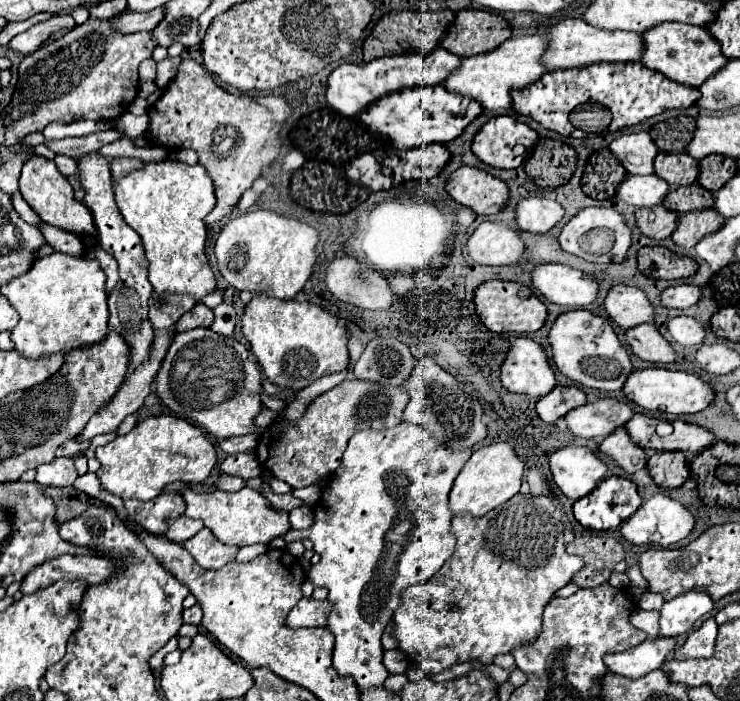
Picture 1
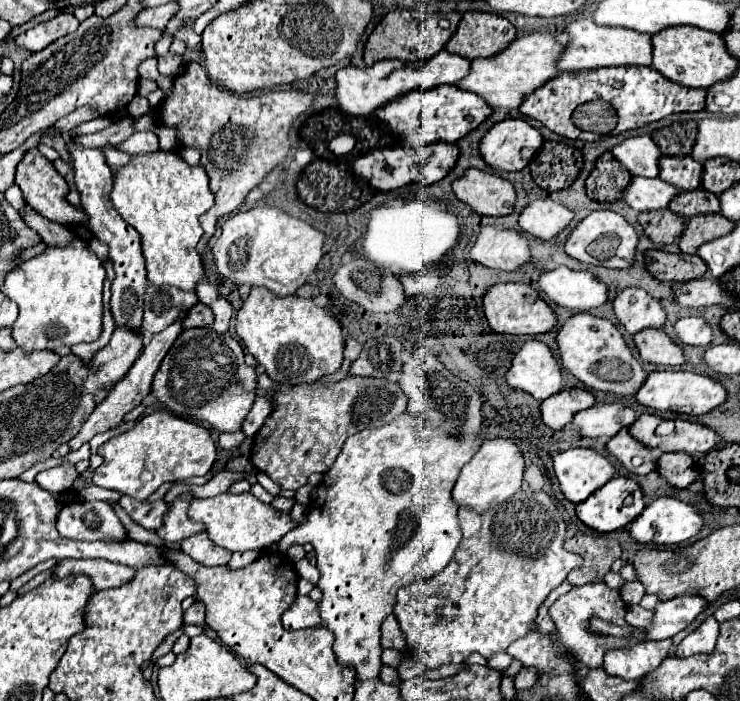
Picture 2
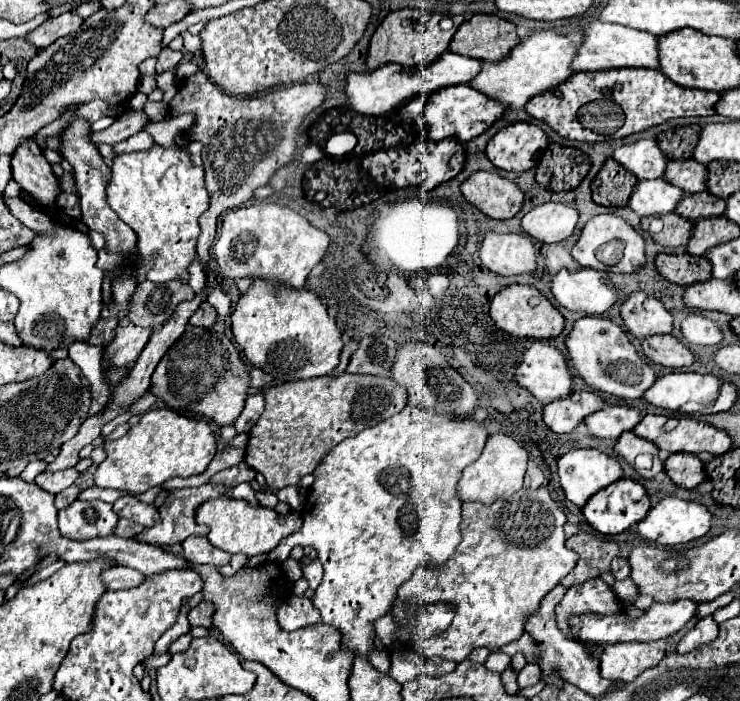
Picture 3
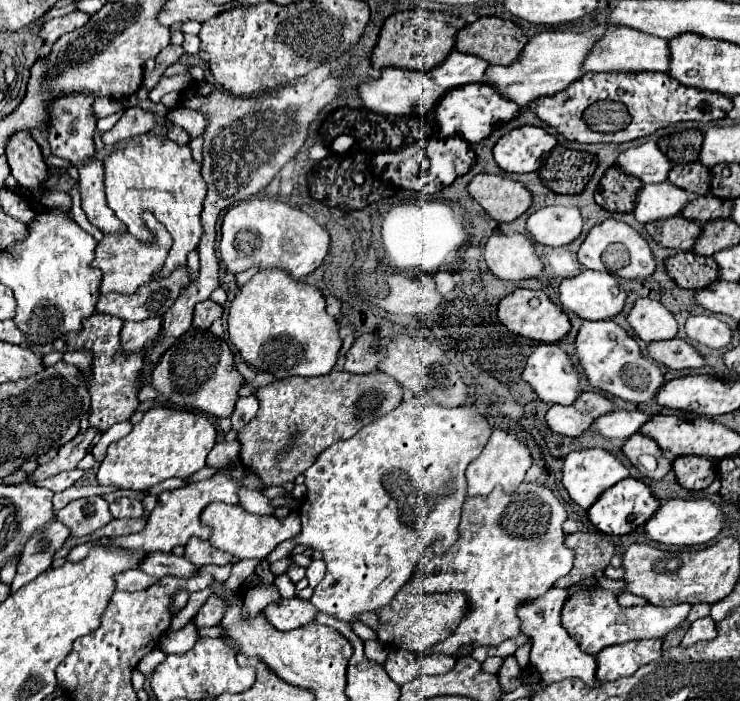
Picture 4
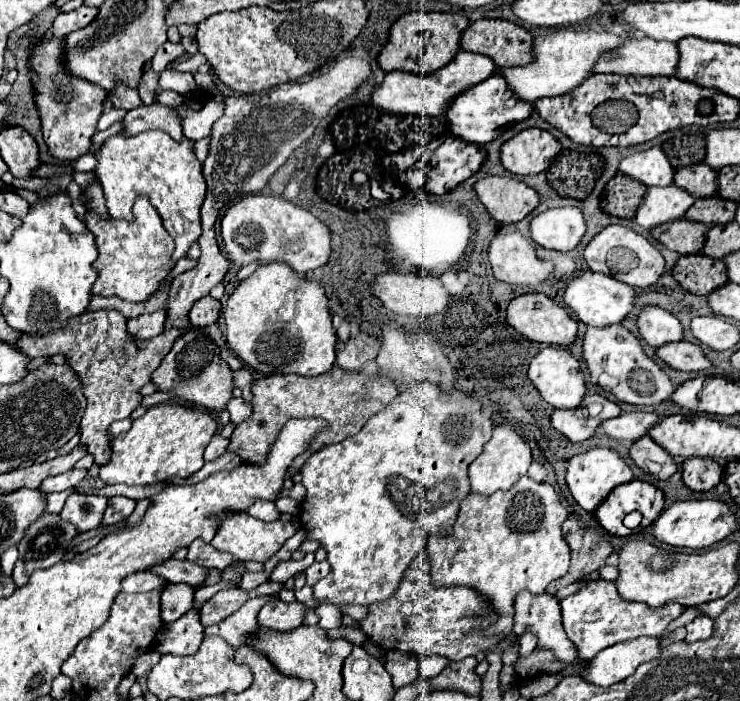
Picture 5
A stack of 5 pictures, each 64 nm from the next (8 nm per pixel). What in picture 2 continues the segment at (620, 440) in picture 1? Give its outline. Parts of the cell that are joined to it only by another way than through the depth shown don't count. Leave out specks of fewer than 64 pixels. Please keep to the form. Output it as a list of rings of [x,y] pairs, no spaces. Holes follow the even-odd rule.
[[[622,428],[610,442],[608,442],[608,452],[612,454],[612,456],[616,456],[630,472],[634,472],[634,474],[650,474],[650,472],[654,472],[656,470],[656,456],[654,456],[654,452],[648,448],[648,446],[644,446],[642,442],[638,442],[636,438],[632,438],[630,436],[630,432],[628,432],[628,428]],[[634,456],[642,456],[644,458],[644,466],[640,466],[640,468],[634,468],[632,466],[632,458]]]

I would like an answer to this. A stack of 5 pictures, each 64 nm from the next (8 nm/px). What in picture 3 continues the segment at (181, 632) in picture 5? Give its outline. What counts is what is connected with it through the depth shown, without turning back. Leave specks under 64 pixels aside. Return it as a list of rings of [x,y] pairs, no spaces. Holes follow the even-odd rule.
[[[188,632],[188,634],[182,634],[178,640],[174,640],[174,642],[170,644],[168,652],[170,652],[170,654],[176,654],[176,652],[184,652],[184,650],[188,650],[190,642],[192,642],[192,634],[190,634],[190,632]]]

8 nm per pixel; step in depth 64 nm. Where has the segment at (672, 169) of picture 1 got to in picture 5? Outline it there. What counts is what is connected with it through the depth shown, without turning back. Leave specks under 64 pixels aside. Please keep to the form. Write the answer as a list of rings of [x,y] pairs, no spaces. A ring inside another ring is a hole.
[[[706,164],[686,166],[676,170],[674,184],[690,192],[694,198],[710,198],[716,196],[718,190],[718,172]]]

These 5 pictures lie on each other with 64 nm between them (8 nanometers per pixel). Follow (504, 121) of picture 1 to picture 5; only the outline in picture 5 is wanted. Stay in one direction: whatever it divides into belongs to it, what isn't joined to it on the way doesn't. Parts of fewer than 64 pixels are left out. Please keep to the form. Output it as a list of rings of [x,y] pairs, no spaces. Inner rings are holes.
[[[528,128],[508,140],[500,156],[504,168],[512,174],[540,174],[552,164],[560,150],[560,142],[550,132]]]

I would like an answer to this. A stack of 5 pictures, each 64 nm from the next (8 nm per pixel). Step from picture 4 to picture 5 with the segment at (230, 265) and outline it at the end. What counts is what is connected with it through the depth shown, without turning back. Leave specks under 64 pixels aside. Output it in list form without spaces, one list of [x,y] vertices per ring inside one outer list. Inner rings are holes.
[[[248,194],[230,206],[222,218],[224,250],[230,262],[246,266],[254,260],[286,262],[294,272],[304,274],[324,266],[332,254],[330,230],[314,214],[274,194]]]

